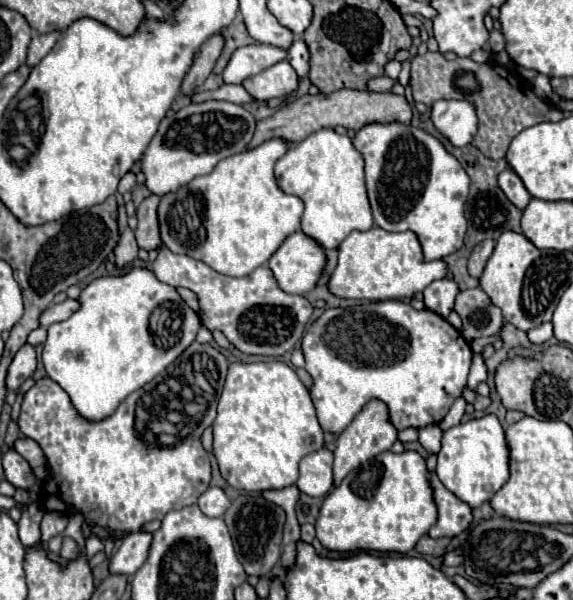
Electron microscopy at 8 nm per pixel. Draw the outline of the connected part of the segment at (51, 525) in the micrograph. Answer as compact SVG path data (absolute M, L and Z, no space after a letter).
M46 513L40 527L42 527L42 543L46 547L50 537L56 537L66 529L66 515L64 513Z

